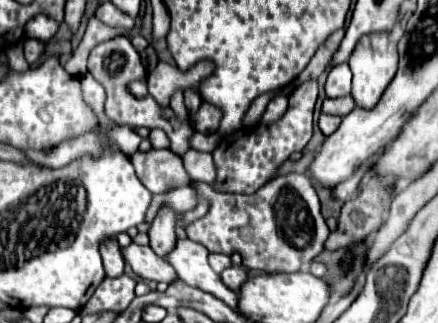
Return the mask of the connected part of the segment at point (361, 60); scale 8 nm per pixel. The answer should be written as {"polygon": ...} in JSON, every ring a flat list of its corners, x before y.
{"polygon":[[382,32,382,34,366,34,366,38,362,38,362,42,358,42,358,46,354,48,354,54,350,56,348,64,350,70,354,74,352,78,352,98,356,100,356,106,362,108,372,108,376,106,376,102,380,100,382,92,386,90,386,86,390,84,390,80,396,74,398,68,398,42,394,42,390,38,390,32]]}

